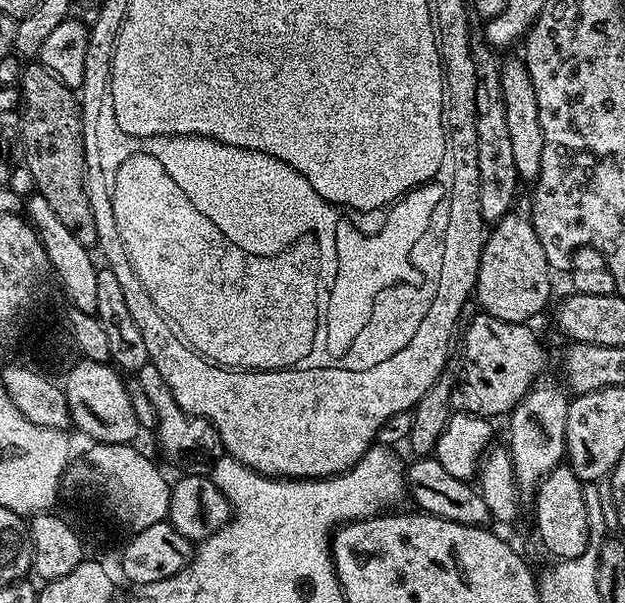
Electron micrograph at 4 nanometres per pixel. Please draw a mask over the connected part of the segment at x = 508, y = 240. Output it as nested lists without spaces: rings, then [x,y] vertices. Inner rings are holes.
[[[507,214],[489,229],[482,245],[478,280],[473,295],[483,313],[509,324],[526,324],[538,316],[550,300],[552,269],[544,258],[544,246],[525,215]],[[478,296],[478,297],[477,297]]]

